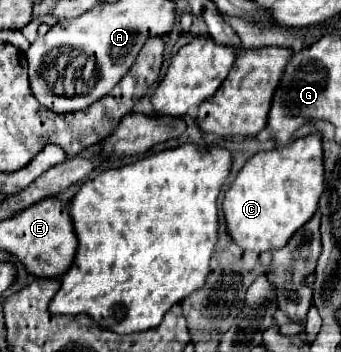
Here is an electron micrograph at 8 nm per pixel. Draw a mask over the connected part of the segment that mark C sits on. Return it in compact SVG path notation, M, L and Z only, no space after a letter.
M321 133L295 139L273 151L261 151L243 165L223 199L223 215L229 235L245 251L263 253L279 249L313 217L323 189L325 169Z

